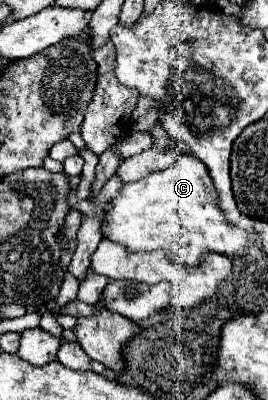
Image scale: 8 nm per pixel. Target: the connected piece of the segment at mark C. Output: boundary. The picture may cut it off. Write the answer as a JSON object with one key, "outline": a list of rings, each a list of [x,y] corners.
{"outline":[[[190,154],[180,156],[172,166],[152,172],[138,182],[124,184],[120,196],[112,198],[110,204],[112,208],[106,210],[100,232],[132,252],[166,250],[176,262],[196,266],[202,254],[218,252],[232,256],[248,244],[246,230],[226,224],[222,210],[218,210],[218,196],[206,166]]]}

